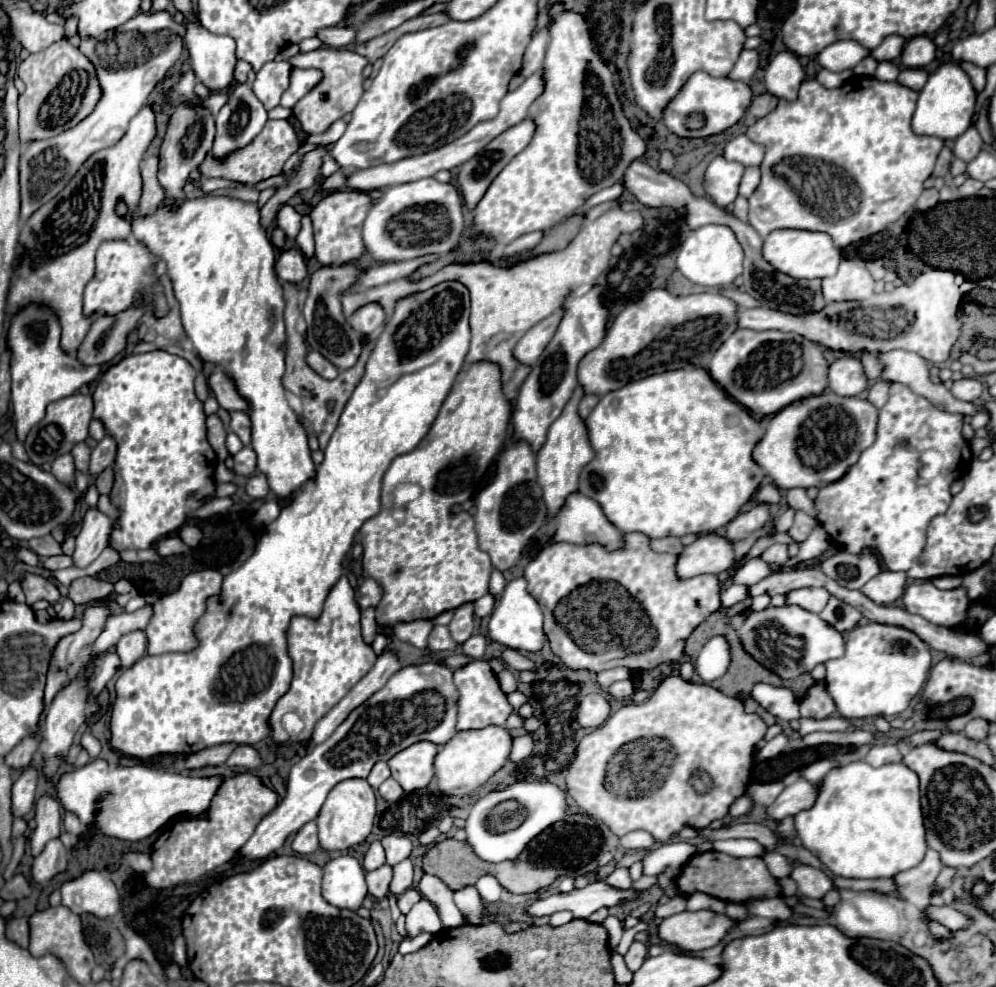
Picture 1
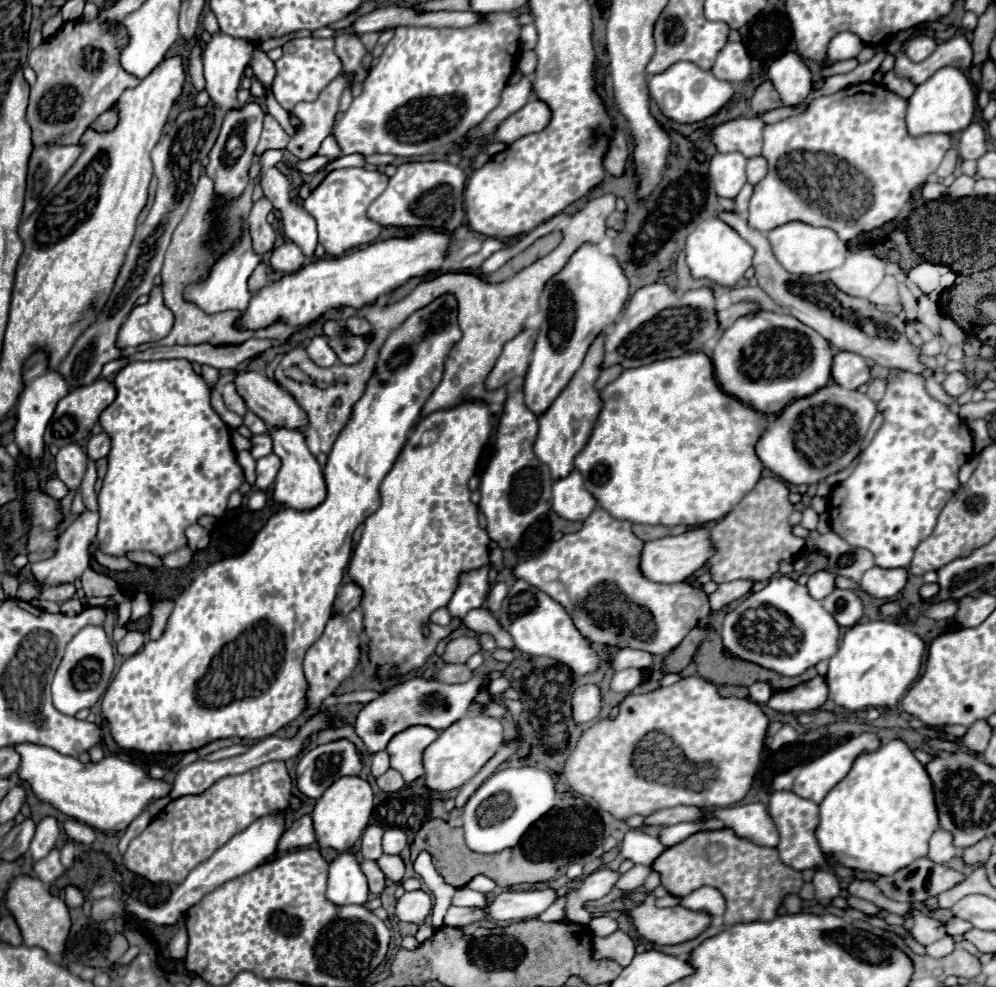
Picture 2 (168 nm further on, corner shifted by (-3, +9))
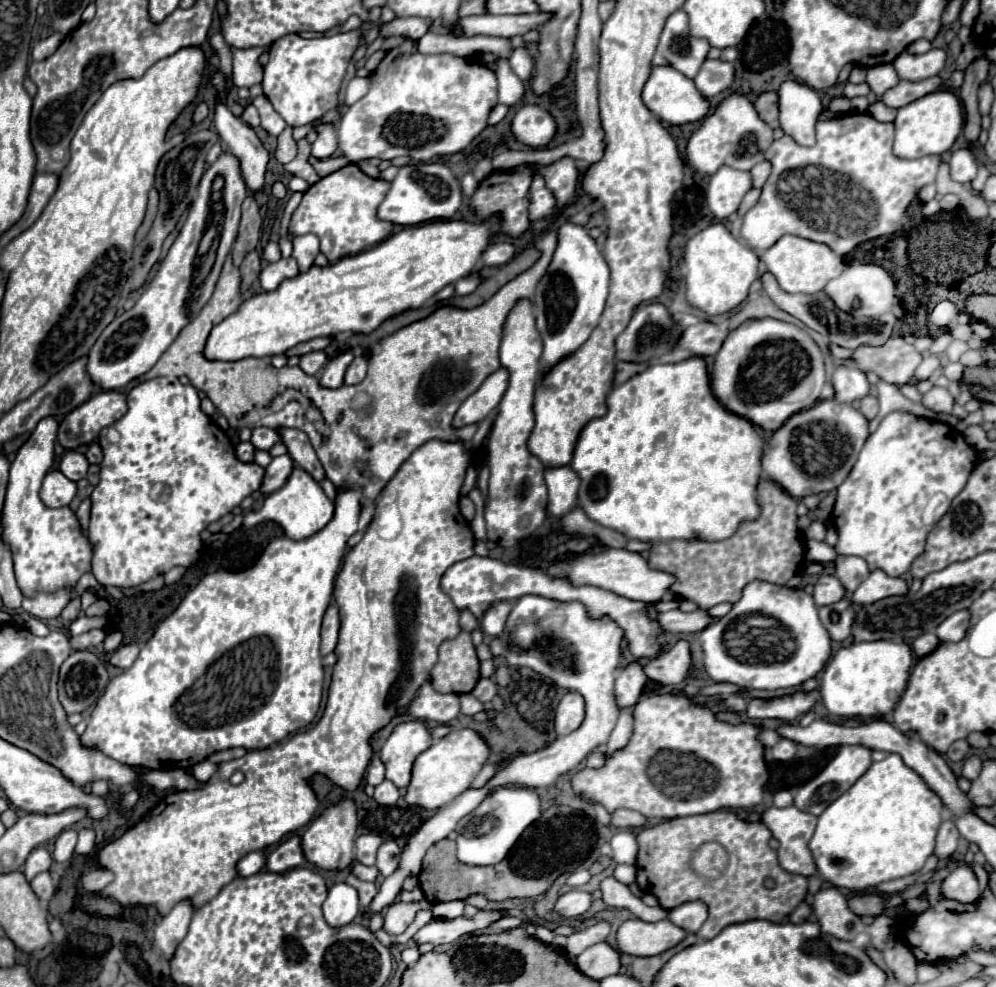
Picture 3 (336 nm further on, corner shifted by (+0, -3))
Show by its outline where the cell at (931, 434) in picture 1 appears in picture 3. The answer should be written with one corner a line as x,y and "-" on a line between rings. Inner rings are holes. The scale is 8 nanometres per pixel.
889,413
877,427
877,431
873,435
869,435
865,447
861,449
859,457
857,457
857,463
855,467
851,469
849,477
837,487
837,499
835,499
835,507
833,507
833,521
835,521
835,527
837,527
837,533
839,533
839,541
835,545
837,553
839,555
857,555
857,557
863,557
867,563
869,563
869,569
875,571
875,569
881,569
885,571
887,575
891,577
901,577
909,571
911,563
915,557
919,557
923,553
923,547
925,547
925,539
927,539
927,533
935,527
935,523
947,513
951,501
961,493
961,489
965,487
967,483
967,477
969,473
973,471
977,463
977,451
965,443
963,435
959,431
955,431
951,425
947,423
941,423
941,421
935,421
935,419
923,419
923,417
917,417
917,415
911,415
911,413

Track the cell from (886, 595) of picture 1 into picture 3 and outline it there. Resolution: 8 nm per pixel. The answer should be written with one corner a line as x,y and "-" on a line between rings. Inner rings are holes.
871,571
871,575
855,589
855,593
851,595
853,603
859,605
871,605
883,597
891,597
891,595
905,595
907,583
901,577
889,577
883,571

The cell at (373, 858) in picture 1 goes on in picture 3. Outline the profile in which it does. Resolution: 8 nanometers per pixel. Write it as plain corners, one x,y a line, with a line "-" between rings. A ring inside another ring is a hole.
378,833
359,835
355,841
355,859
363,865
375,865
375,855
382,843
383,838

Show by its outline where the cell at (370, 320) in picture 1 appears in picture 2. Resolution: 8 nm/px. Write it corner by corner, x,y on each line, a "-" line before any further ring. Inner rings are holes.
350,317
346,321
346,329
352,335
368,335
370,333
370,323
364,317

